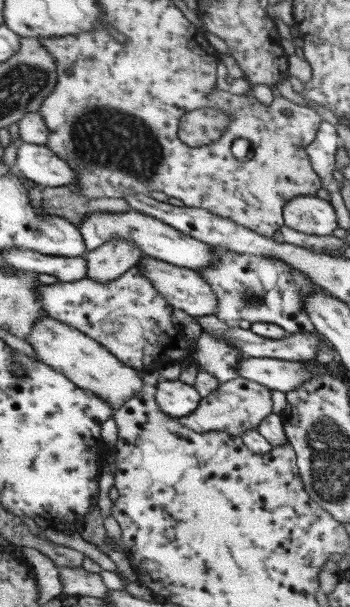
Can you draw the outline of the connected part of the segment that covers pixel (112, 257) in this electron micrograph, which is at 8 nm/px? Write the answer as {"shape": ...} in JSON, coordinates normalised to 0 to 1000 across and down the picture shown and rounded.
{"shape":[[[309,395],[243,418],[246,456],[274,465],[331,461],[389,437],[406,420],[411,415],[371,395]]]}

